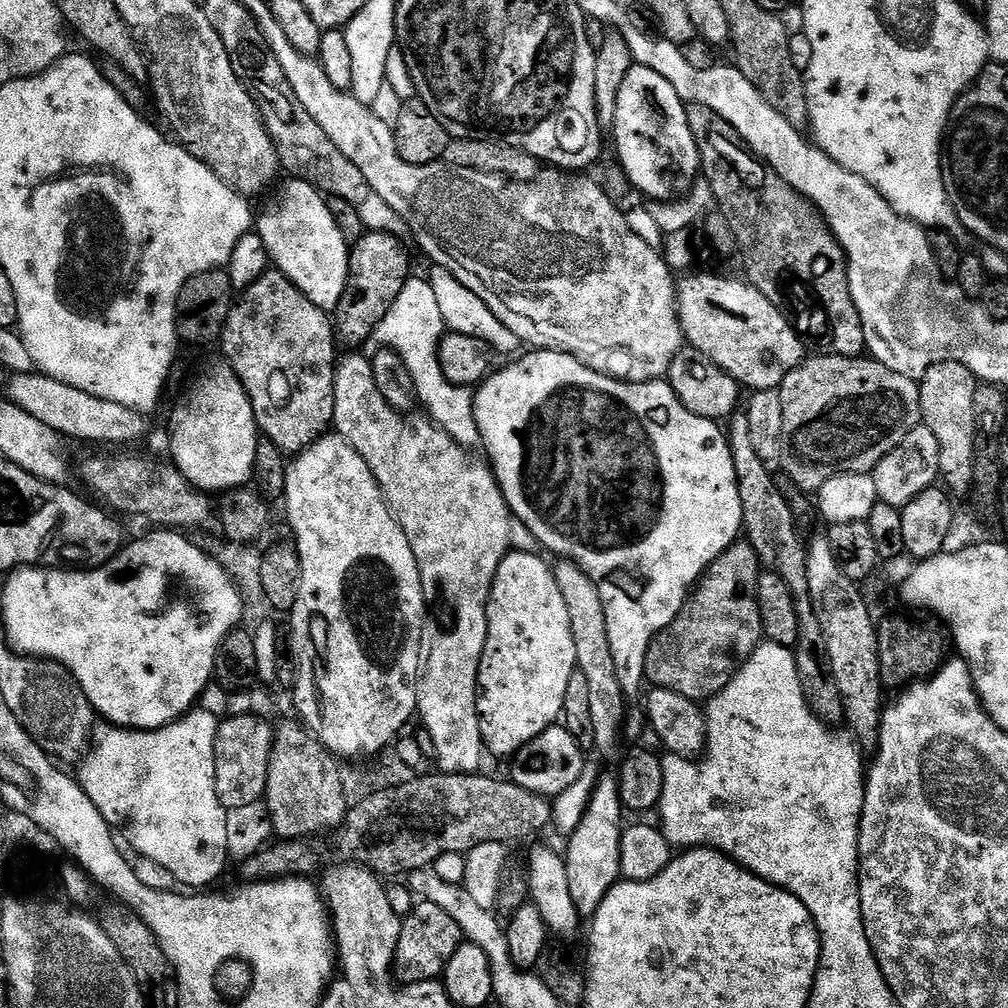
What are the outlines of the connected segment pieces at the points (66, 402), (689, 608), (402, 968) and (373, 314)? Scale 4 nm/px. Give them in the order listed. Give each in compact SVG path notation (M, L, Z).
M22 372L11 377L12 379L12 396L11 403L18 405L26 414L32 416L33 421L43 425L45 429L53 428L56 432L62 432L66 436L73 436L76 440L89 440L92 444L132 444L135 440L140 440L148 432L148 424L143 415L126 406L118 406L114 402L94 398L70 386L58 382L54 378L43 374L33 374L32 372Z
M730 545L700 577L672 625L653 638L644 663L647 683L697 702L723 690L762 643L763 626L756 601L761 573L762 561L754 545Z
M427 902L417 903L412 913L403 917L404 929L398 941L398 950L394 965L394 976L401 985L417 984L427 980L440 980L443 977L450 958L458 950L464 940L462 930L442 906L434 906Z
M369 232L363 233L357 244L348 253L348 281L344 297L340 299L340 305L334 309L334 328L338 333L339 339L348 344L364 344L367 340L373 339L376 327L386 318L390 306L402 294L402 286L406 286L410 279L408 271L412 268L412 260L408 257L408 252L404 249L405 241L390 233Z

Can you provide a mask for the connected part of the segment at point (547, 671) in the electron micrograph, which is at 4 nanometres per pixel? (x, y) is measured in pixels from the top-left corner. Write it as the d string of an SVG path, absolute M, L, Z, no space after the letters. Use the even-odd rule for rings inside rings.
M509 551L498 566L488 599L488 637L480 659L477 710L481 717L492 716L494 735L533 740L561 719L566 686L576 671L570 610L558 590L555 571L532 552Z

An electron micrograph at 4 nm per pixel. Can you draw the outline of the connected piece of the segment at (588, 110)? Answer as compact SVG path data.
M580 38L578 64L570 64L570 80L564 80L566 100L562 110L556 114L551 127L543 137L544 144L535 139L525 141L519 146L537 162L555 166L560 170L588 170L588 167L600 156L600 135L602 129L596 120L596 103L594 102L594 66L597 49L590 38Z

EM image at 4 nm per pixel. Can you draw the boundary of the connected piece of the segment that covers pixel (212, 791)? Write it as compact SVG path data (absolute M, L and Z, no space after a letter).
M193 710L186 716L181 716L178 720L173 720L165 728L155 730L129 730L127 728L117 728L115 726L104 726L104 729L97 731L94 736L94 743L90 748L90 755L83 759L84 767L78 775L78 783L84 789L84 793L98 806L100 813L106 817L108 823L115 826L126 839L132 843L132 848L136 851L137 857L144 857L153 862L158 862L165 870L170 870L177 885L189 884L189 889L204 890L207 884L212 884L224 872L224 867L230 864L228 854L228 839L226 838L226 822L228 821L228 812L223 802L218 798L216 789L216 729L218 720L215 720L208 712Z

